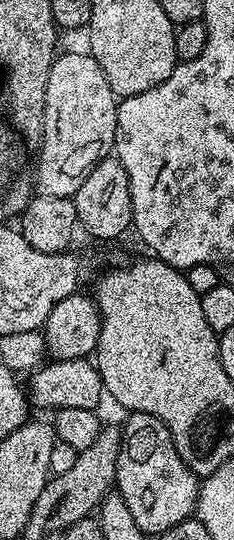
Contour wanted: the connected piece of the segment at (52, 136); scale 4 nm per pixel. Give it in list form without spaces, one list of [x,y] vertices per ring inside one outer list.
[[[60,52],[51,64],[49,83],[45,87],[45,107],[43,108],[43,141],[39,144],[39,152],[35,166],[35,193],[40,197],[74,198],[81,187],[83,176],[115,148],[115,132],[117,131],[117,111],[119,101],[109,87],[109,79],[105,79],[105,71],[93,59],[90,52]]]

